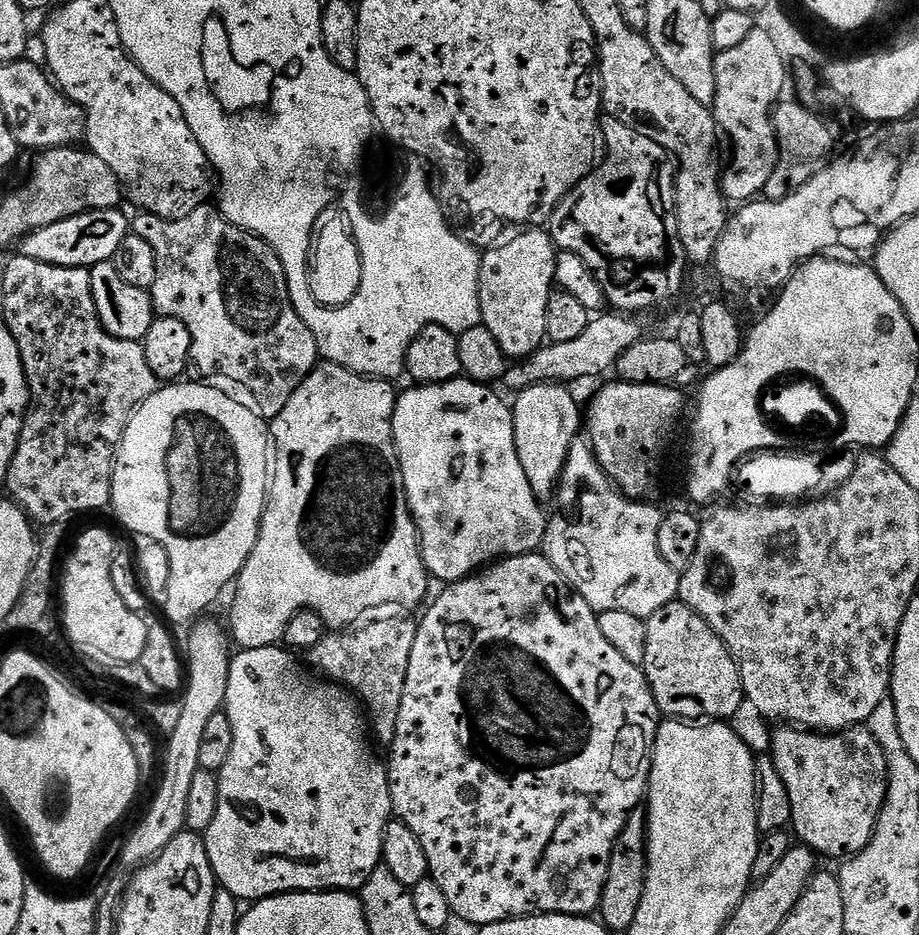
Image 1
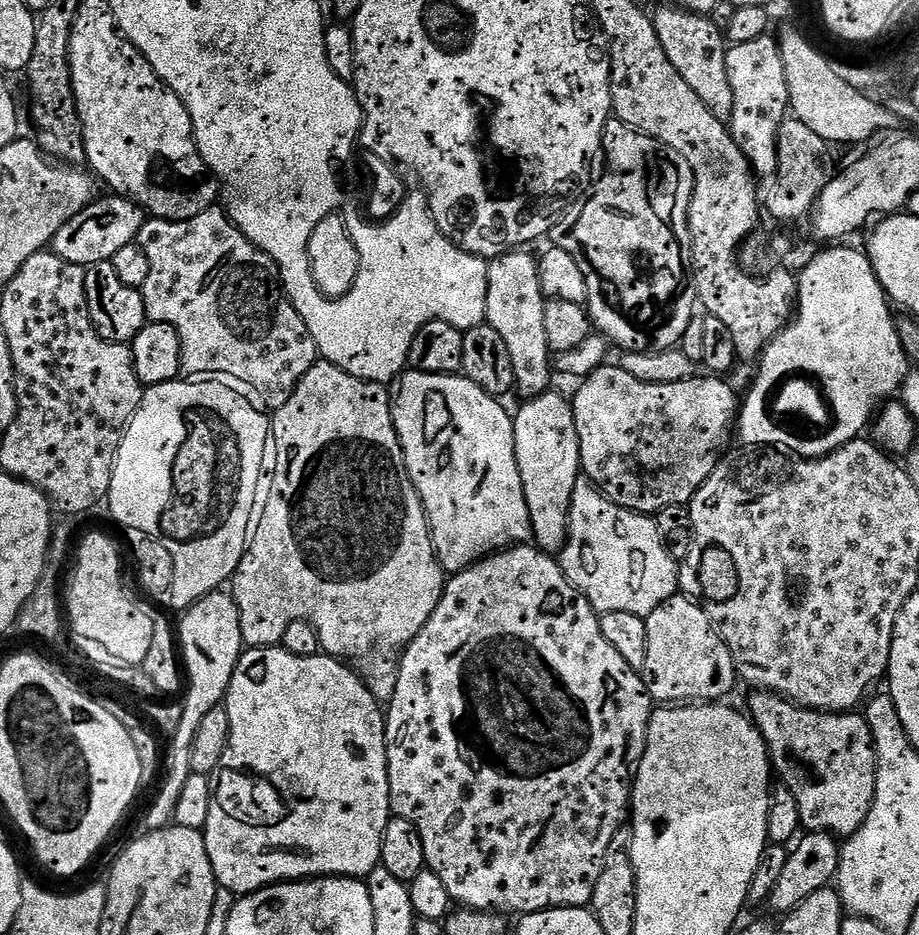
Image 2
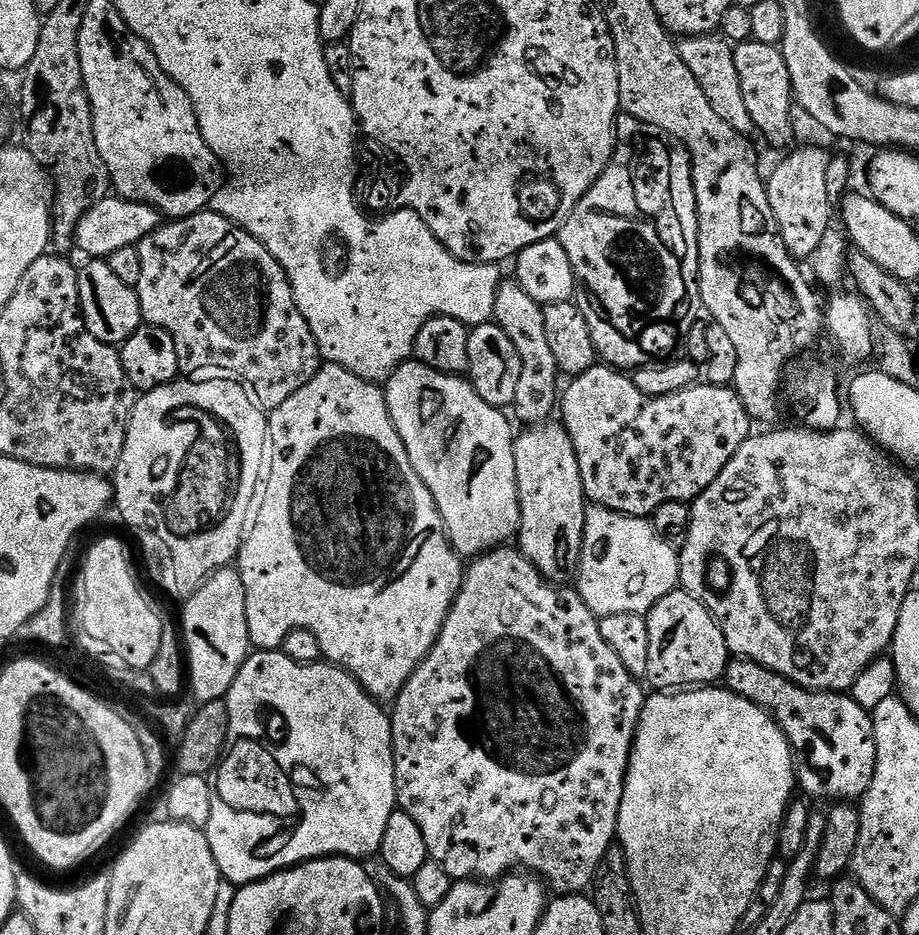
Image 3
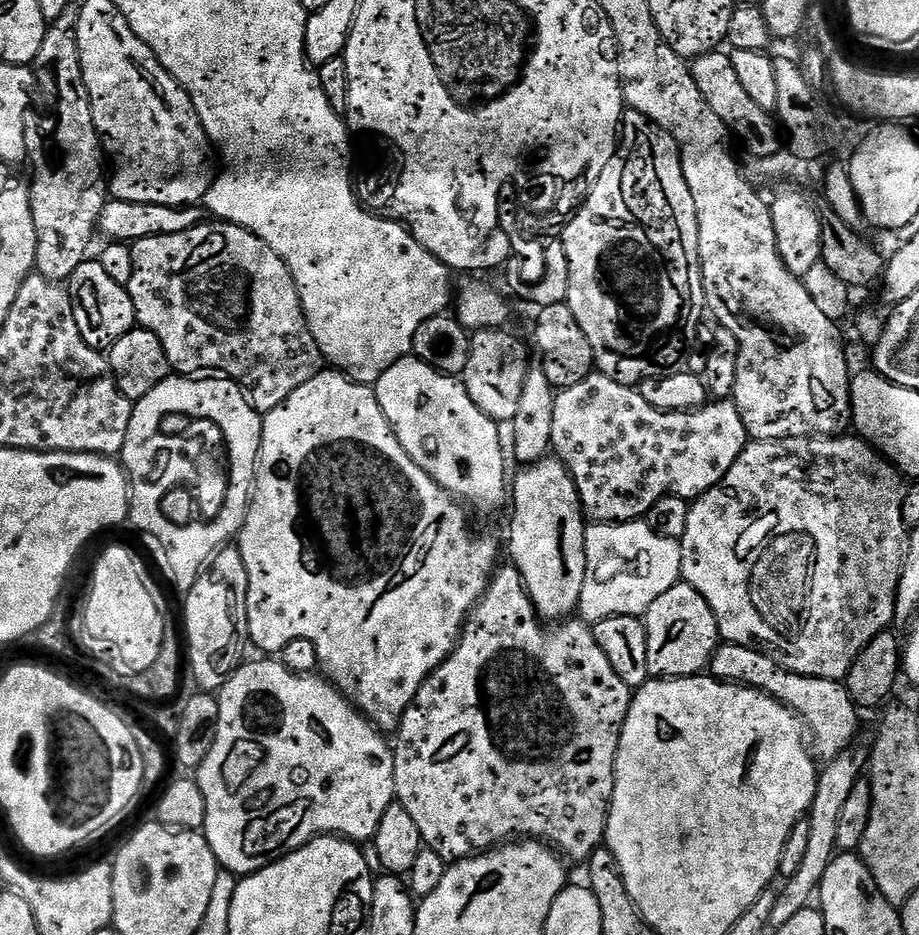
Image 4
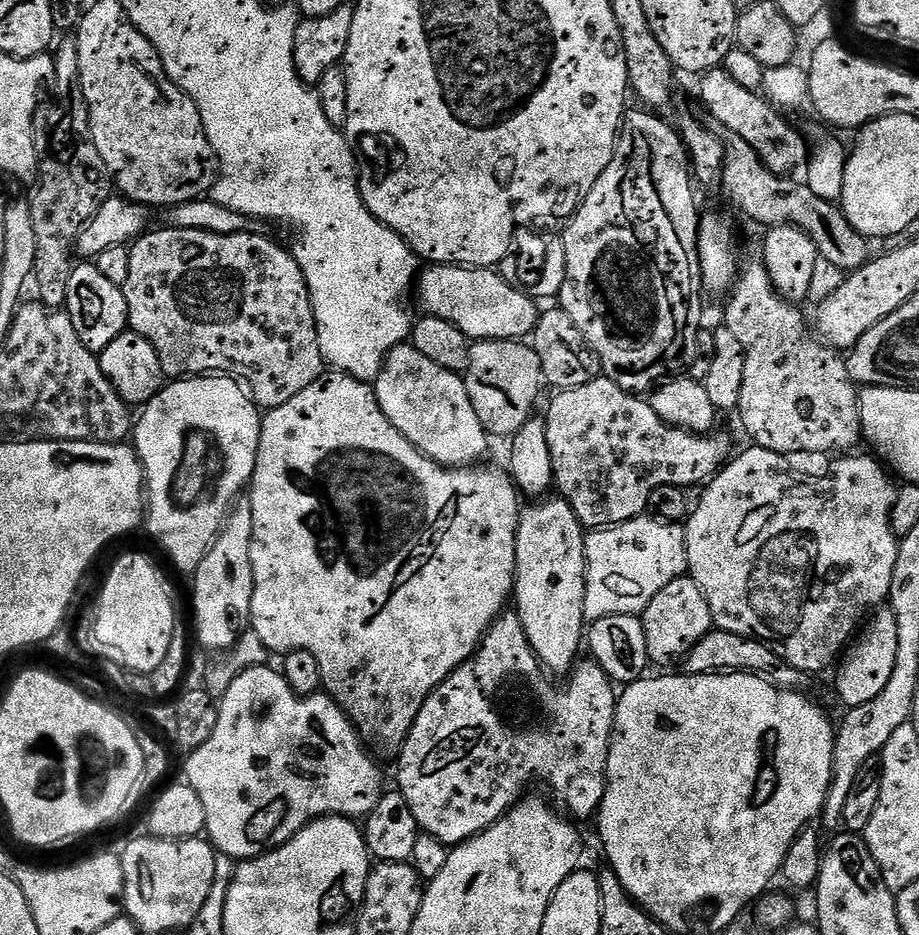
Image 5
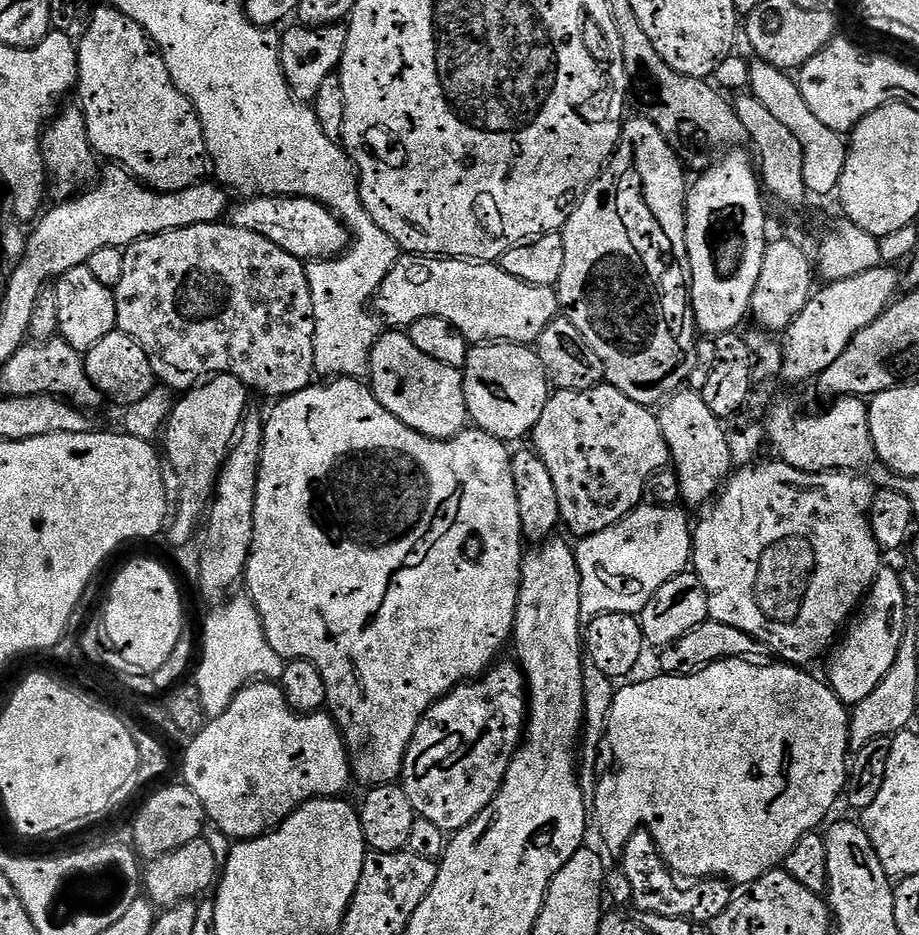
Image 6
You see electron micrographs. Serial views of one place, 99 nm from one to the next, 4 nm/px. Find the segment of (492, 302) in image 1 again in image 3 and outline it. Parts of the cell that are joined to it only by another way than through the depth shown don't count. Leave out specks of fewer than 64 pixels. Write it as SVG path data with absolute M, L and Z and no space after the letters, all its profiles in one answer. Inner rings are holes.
M504 282L501 283L498 294L494 298L492 320L500 327L502 334L506 334L506 338L510 338L510 342L514 342L514 350L518 350L518 358L522 360L522 374L518 378L518 391L514 394L514 402L510 406L511 411L516 411L515 419L517 421L520 419L521 425L524 426L545 423L551 417L548 415L557 411L562 384L559 384L556 379L561 379L562 373L558 362L554 362L554 354L550 351L550 342L546 339L546 318L542 305L534 298L530 298L530 294L526 294L526 290L522 290L520 284Z

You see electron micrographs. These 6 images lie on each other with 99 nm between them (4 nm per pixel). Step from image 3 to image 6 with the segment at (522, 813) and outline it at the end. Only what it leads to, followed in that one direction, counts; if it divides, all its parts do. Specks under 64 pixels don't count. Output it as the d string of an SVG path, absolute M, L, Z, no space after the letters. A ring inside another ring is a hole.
M501 659L492 665L483 676L459 684L443 698L418 722L418 730L414 730L414 738L404 755L402 787L406 798L410 798L410 806L417 816L426 818L426 822L434 822L445 834L462 830L498 794L502 782L506 778L506 770L514 758L528 718L528 690L523 671L519 663L511 659Z

